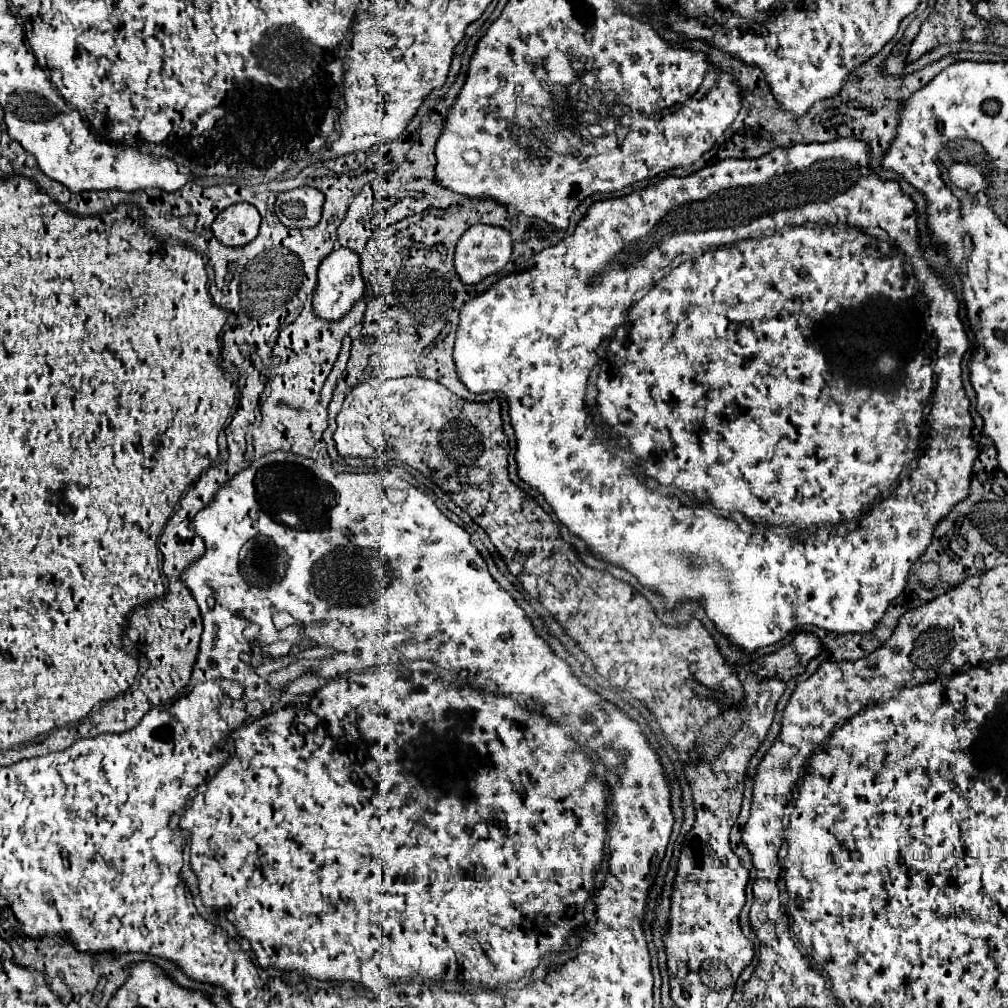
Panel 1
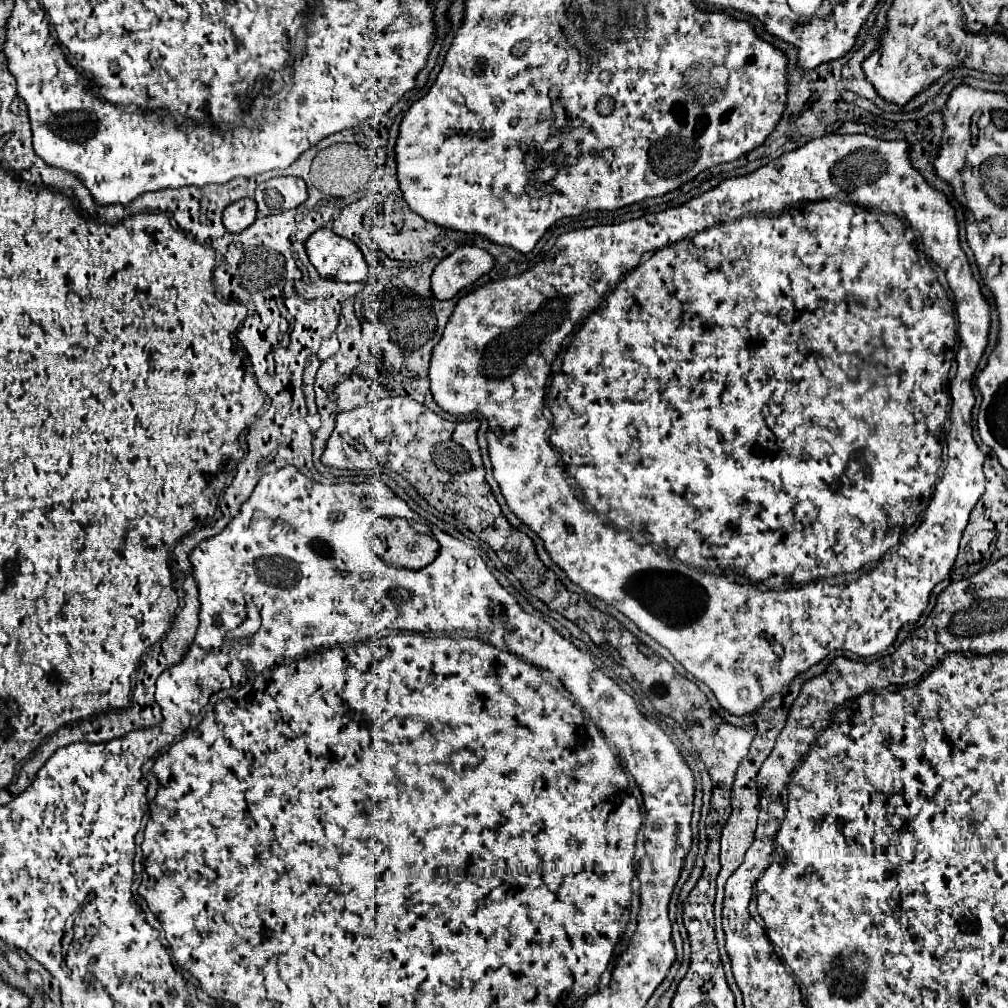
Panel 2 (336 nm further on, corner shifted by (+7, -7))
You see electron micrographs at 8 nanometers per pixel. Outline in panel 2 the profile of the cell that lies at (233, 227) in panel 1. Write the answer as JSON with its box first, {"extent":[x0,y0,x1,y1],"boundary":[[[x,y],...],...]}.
{"extent":[222,199,256,233],"boundary":[[[240,199],[224,209],[222,223],[228,233],[240,233],[250,227],[256,219],[256,201],[254,199]]]}

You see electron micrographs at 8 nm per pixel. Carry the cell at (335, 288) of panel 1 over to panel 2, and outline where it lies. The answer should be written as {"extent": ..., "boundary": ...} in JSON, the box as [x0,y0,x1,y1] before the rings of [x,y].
{"extent":[306,229,368,281],"boundary":[[[318,229],[308,241],[306,251],[324,279],[334,281],[364,281],[368,279],[368,265],[360,253],[360,249],[332,229]]]}

